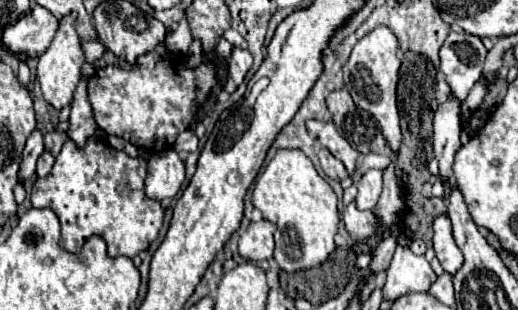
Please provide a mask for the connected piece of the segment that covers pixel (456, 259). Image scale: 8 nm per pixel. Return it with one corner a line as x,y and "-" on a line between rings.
439,214
433,220
431,228
433,228
433,250
435,250
441,266
445,268
445,272
455,274
461,268
463,254
461,254
459,246
455,244
449,216
447,214

